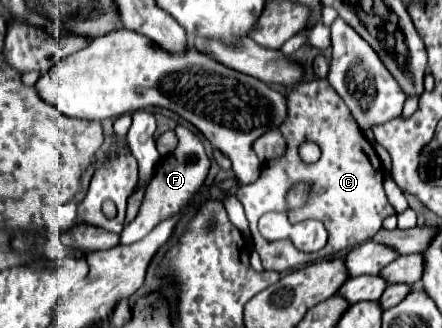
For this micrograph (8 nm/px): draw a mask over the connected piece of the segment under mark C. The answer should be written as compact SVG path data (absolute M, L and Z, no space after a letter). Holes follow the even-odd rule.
M310 80L300 84L300 88L292 88L292 92L288 92L288 120L284 120L284 124L280 126L282 136L286 138L286 152L280 158L268 160L262 164L262 174L254 184L248 186L240 186L236 190L238 200L244 204L246 210L246 218L250 222L250 232L254 238L254 246L262 258L262 266L264 270L274 270L274 272L286 272L292 270L298 264L308 264L314 262L318 258L326 258L332 256L340 250L346 248L354 248L362 242L372 240L372 236L382 228L382 220L386 216L396 214L394 206L388 202L386 194L384 194L384 170L382 170L382 162L378 160L374 146L366 140L366 136L362 134L362 130L358 128L356 120L352 118L351 112L348 112L348 106L344 104L344 100L340 100L340 96L336 96L336 90L326 82L326 80ZM304 140L312 140L320 146L322 150L322 158L316 164L304 164L298 156L298 146ZM296 184L308 184L310 186L310 194L308 194L308 204L304 204L304 208L296 208L290 210L286 204L286 196L288 196L288 188L294 188ZM266 212L286 212L288 220L294 224L298 220L320 220L324 224L324 228L328 230L328 244L320 250L320 252L300 252L296 250L296 246L290 240L266 240L262 238L262 234L258 232L258 220L262 214Z

